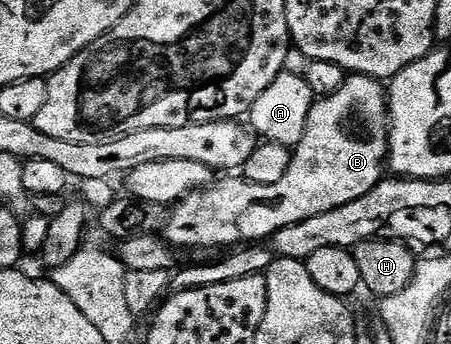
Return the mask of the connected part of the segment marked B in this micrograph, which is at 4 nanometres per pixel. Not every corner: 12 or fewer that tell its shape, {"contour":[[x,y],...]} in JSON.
{"contour":[[344,76],[289,171],[227,175],[161,233],[227,251],[345,207],[385,177],[388,90]]}

